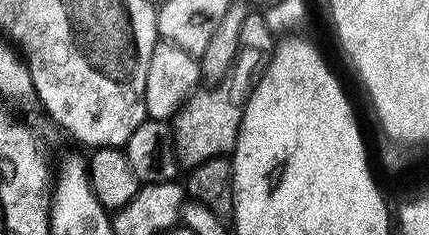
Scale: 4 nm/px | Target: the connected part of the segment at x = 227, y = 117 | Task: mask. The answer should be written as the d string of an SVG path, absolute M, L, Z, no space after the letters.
M198 89L181 104L171 119L174 157L182 168L192 169L211 158L228 156L239 137L242 108L229 91Z

